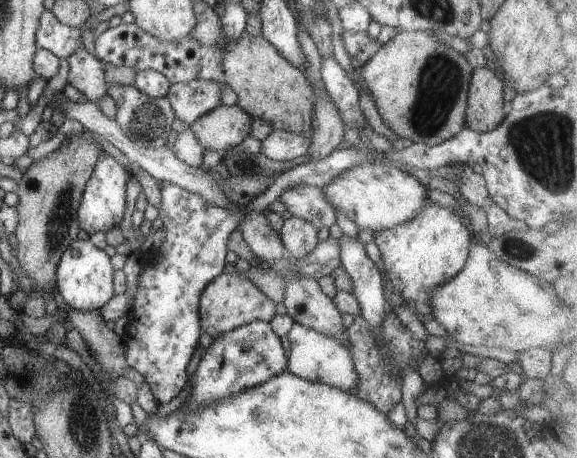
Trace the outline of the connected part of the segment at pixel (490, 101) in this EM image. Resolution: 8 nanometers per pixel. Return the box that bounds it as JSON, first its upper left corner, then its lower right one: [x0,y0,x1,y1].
[466,66,504,132]

